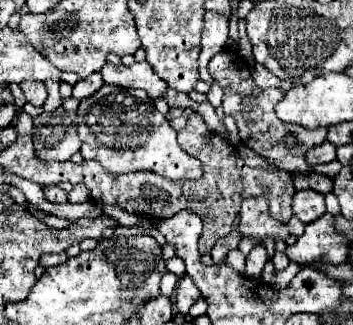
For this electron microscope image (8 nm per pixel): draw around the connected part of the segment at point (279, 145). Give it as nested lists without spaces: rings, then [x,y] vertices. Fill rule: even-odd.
[[[221,51],[209,61],[209,75],[223,87],[223,105],[221,107],[223,107],[225,115],[231,115],[235,119],[241,141],[249,149],[253,149],[257,155],[273,161],[283,171],[311,173],[313,169],[305,163],[305,153],[309,147],[319,145],[327,139],[327,129],[301,129],[301,125],[289,125],[289,123],[283,123],[281,119],[277,119],[275,105],[281,101],[285,91],[279,87],[271,87],[271,89],[257,87],[249,68],[237,57],[235,51]],[[289,131],[297,135],[297,139],[299,139],[297,147],[285,145],[283,135]]]

